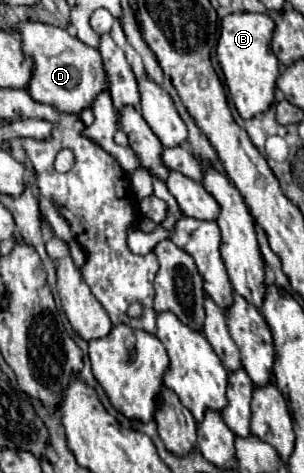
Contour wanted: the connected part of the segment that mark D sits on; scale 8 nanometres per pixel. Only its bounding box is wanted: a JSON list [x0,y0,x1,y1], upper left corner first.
[16,22,108,114]

